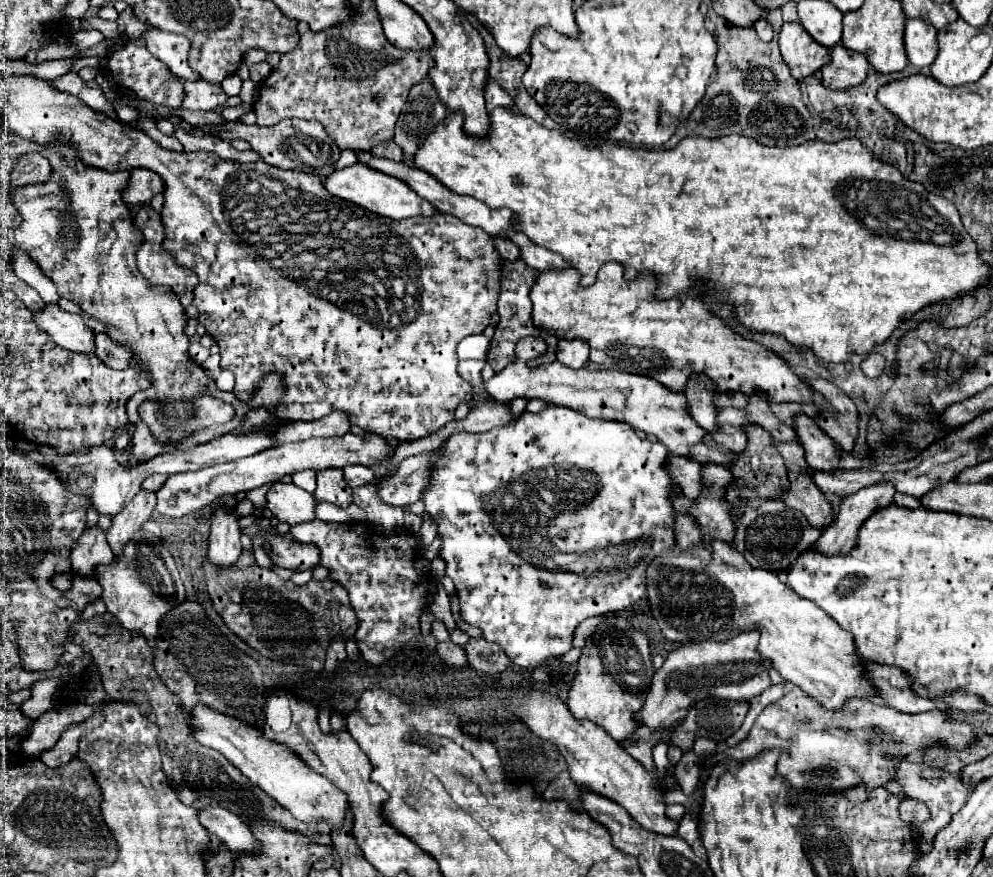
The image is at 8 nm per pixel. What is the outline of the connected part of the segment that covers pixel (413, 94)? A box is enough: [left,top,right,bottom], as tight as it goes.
[394,79,448,163]

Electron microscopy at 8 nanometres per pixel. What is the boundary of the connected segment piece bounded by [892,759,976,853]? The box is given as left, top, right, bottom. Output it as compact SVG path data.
M900 759L900 761L898 761L898 769L896 769L896 775L892 777L892 781L898 783L898 785L902 787L902 791L904 791L908 797L924 801L924 803L928 805L928 809L930 809L930 815L932 815L930 829L928 829L930 833L918 837L918 843L920 843L918 849L920 849L922 853L928 853L928 851L932 849L932 841L934 841L934 837L936 837L934 833L938 833L940 829L944 829L944 827L950 823L952 815L962 809L966 797L968 797L968 795L974 791L974 787L976 787L976 783L966 785L966 783L962 781L962 773L960 773L960 771L952 775L952 773L948 773L948 771L928 767L928 765L924 765L924 763L914 763L914 761L910 761L910 759Z

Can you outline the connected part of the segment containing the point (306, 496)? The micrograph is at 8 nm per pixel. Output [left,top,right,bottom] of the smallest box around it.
[266,483,316,525]

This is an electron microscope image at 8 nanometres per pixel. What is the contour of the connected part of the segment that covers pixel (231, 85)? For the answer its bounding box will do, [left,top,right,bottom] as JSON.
[222,73,242,97]

